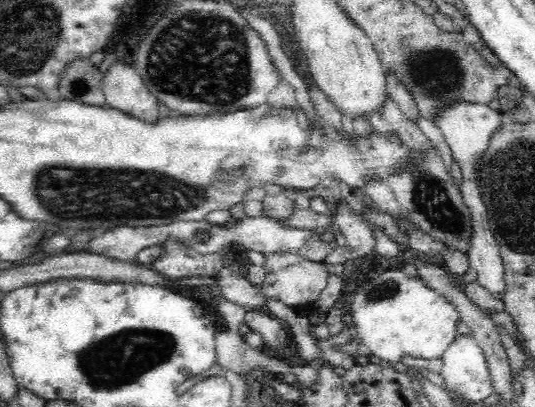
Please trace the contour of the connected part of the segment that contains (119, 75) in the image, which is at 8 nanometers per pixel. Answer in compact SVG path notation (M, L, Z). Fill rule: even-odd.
M123 62L111 64L102 78L102 87L110 108L137 118L147 126L157 126L161 122L159 104L131 66Z

